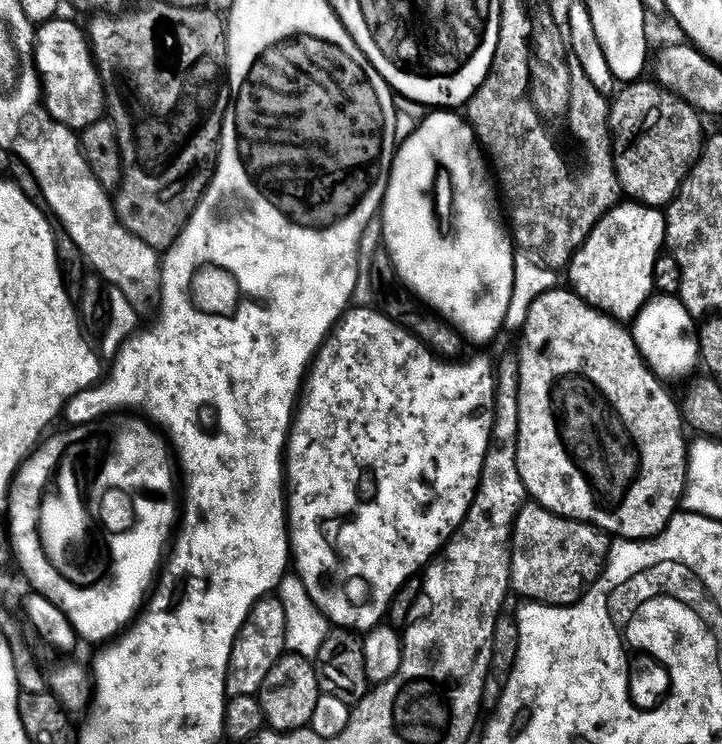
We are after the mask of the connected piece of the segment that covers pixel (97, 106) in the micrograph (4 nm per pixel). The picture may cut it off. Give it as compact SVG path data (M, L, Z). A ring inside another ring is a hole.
M55 17L41 23L37 32L34 55L41 78L42 99L49 116L75 132L81 132L103 119L107 96L87 33L74 22Z

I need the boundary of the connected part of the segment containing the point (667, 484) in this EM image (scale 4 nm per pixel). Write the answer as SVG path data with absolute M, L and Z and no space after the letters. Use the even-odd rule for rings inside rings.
M557 286L533 302L520 337L516 461L529 497L536 499L544 512L592 524L609 537L651 540L667 526L678 504L677 497L676 500L672 497L678 492L677 485L676 488L672 485L672 468L660 453L667 450L672 432L668 428L655 428L655 424L679 425L681 405L668 397L661 381L652 375L652 369L636 348L631 331L567 287ZM604 504L610 510L614 508L618 516L602 516L600 510Z

